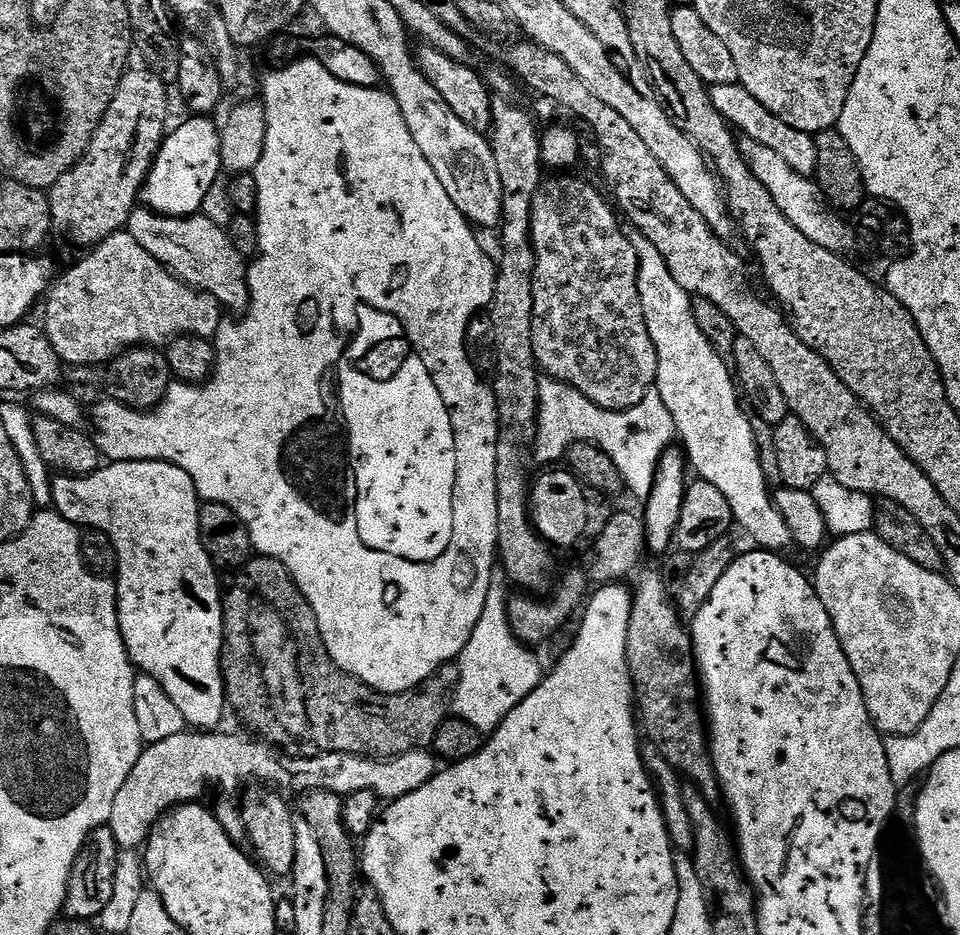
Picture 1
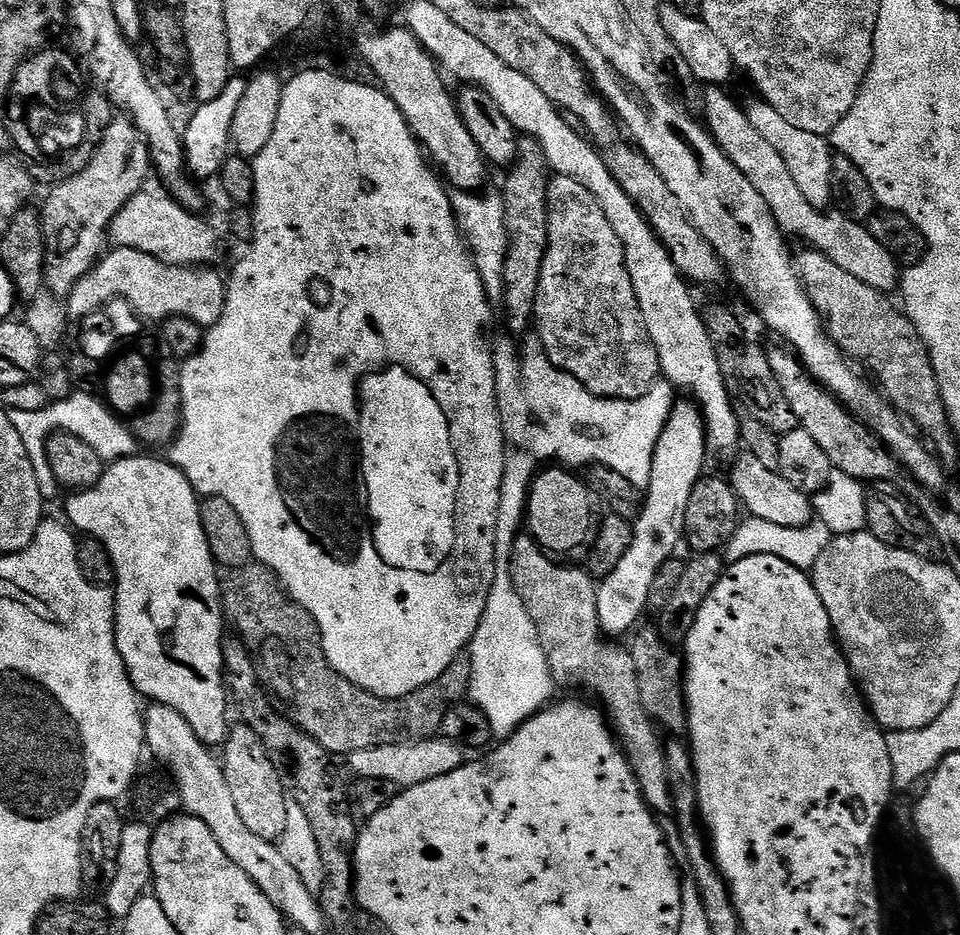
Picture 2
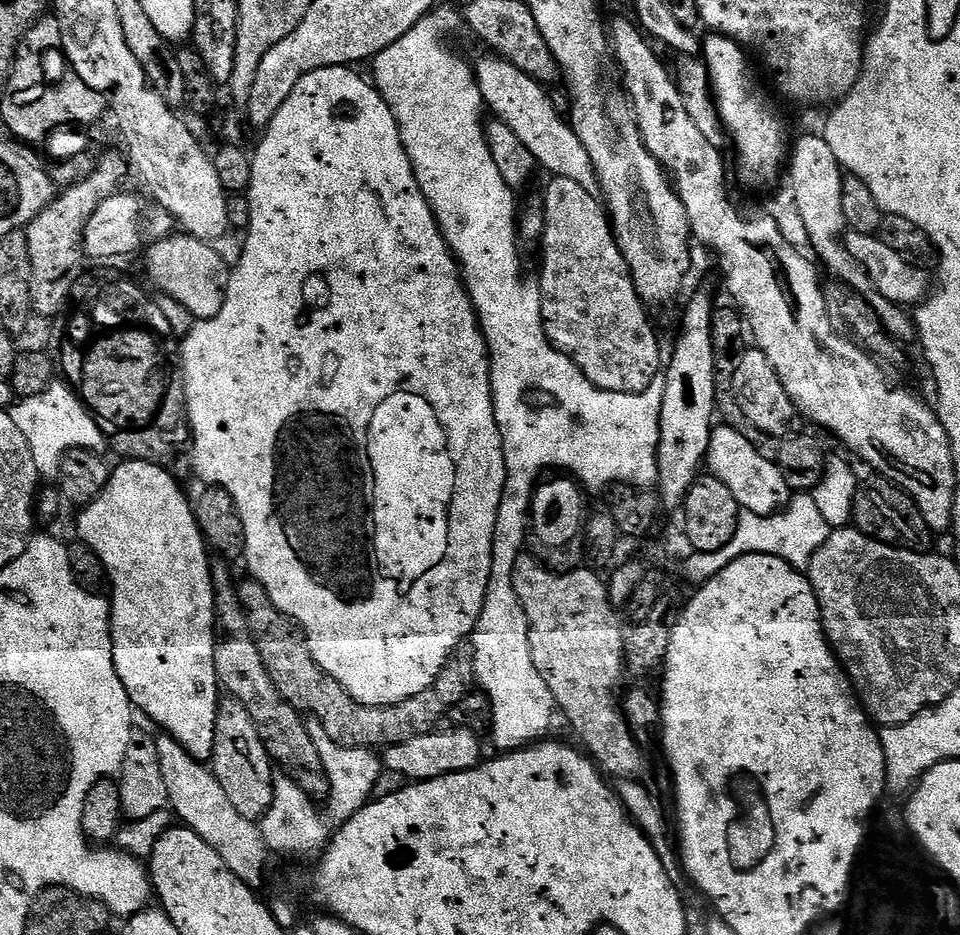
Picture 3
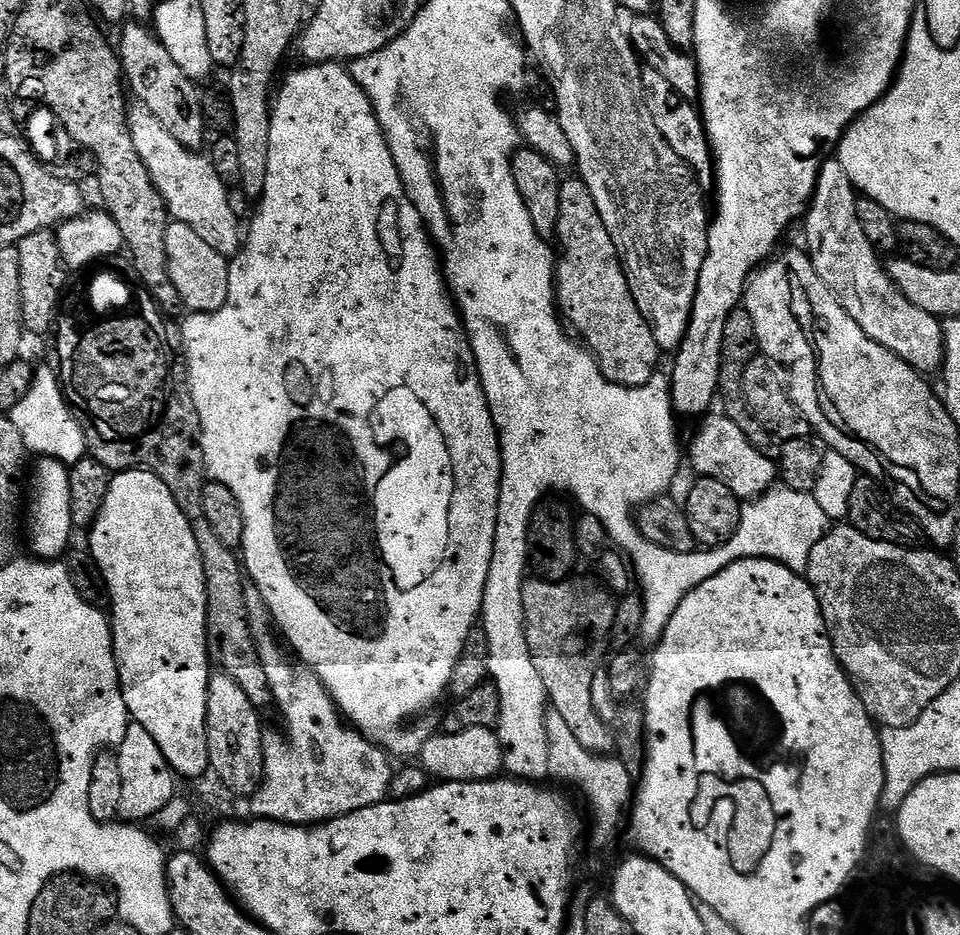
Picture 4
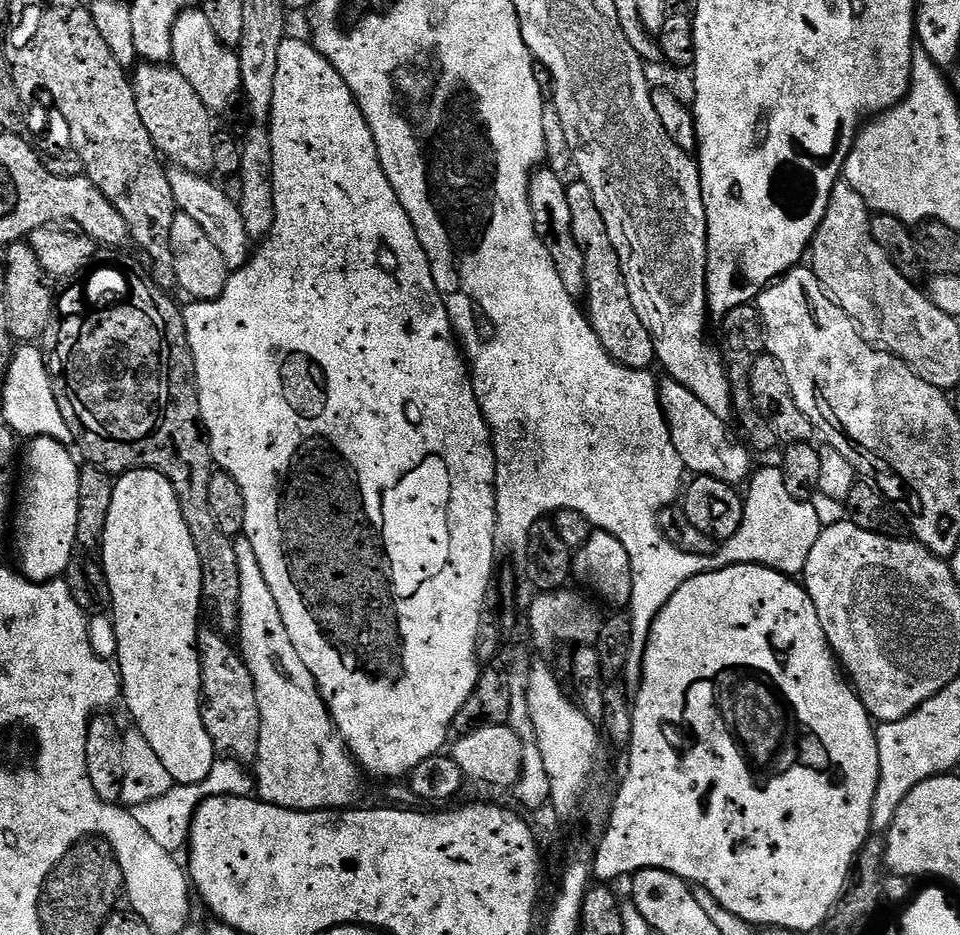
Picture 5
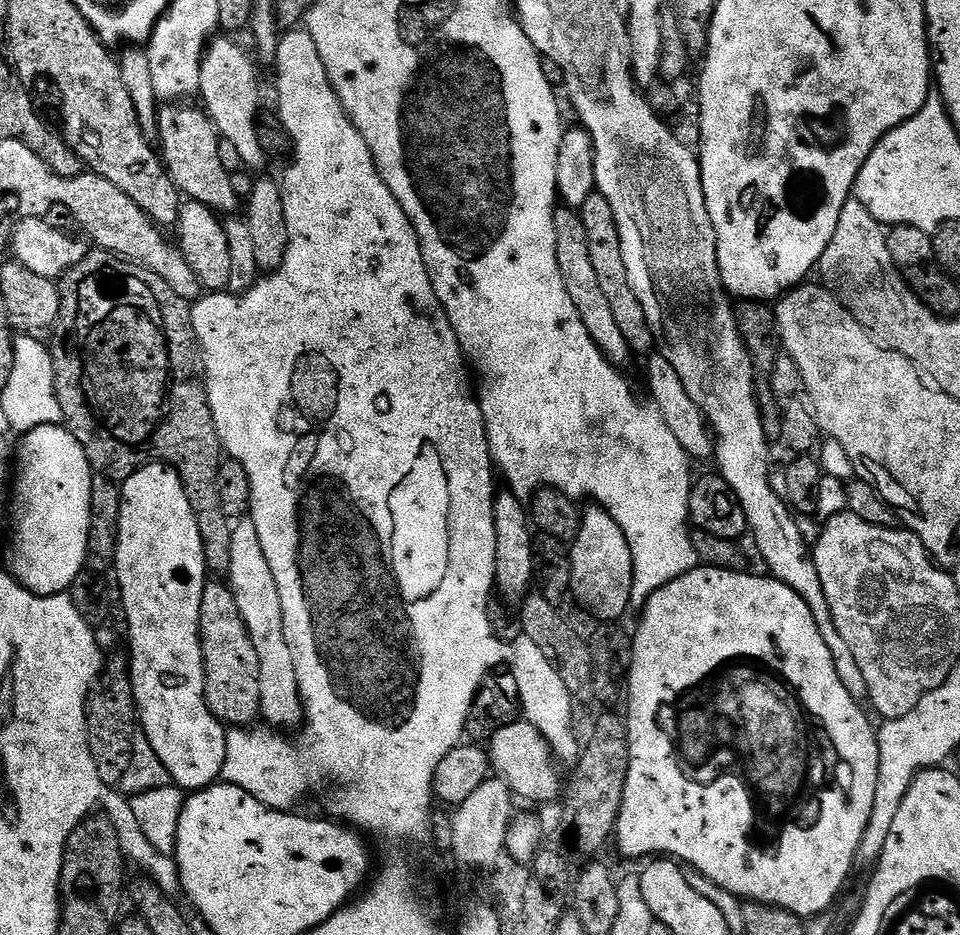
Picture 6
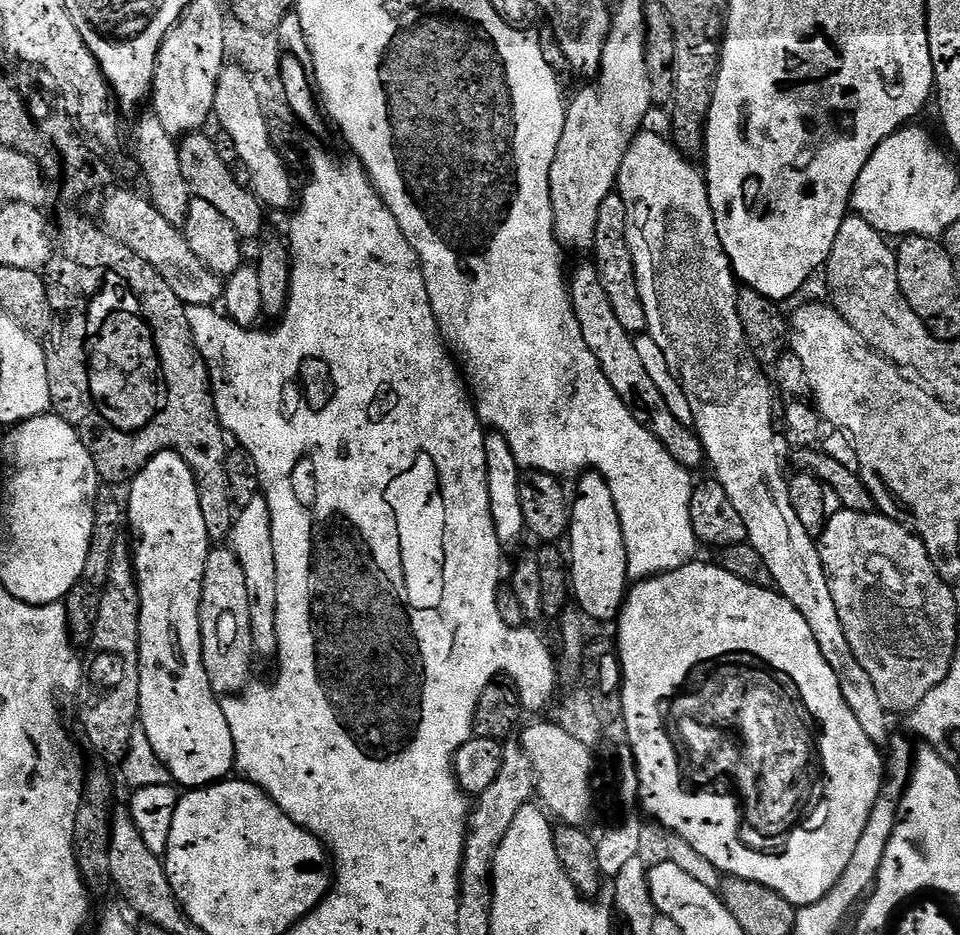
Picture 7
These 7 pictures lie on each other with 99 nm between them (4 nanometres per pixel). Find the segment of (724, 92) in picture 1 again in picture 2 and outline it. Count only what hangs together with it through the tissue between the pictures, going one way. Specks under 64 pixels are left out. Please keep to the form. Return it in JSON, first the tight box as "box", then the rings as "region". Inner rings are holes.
{"box":[746,98,834,210],"region":[[[756,98],[752,105],[747,105],[746,111],[750,123],[754,125],[754,130],[758,130],[758,134],[762,134],[762,138],[766,138],[766,142],[770,142],[770,146],[774,146],[778,154],[782,154],[782,159],[785,160],[786,167],[794,177],[798,190],[806,194],[806,200],[810,202],[810,206],[821,210],[827,209],[833,203],[832,157],[834,152],[829,141],[818,134],[798,130],[798,126],[786,122],[786,118],[782,118],[782,114],[778,114],[778,110],[774,110],[774,106],[770,106],[763,98]]]}

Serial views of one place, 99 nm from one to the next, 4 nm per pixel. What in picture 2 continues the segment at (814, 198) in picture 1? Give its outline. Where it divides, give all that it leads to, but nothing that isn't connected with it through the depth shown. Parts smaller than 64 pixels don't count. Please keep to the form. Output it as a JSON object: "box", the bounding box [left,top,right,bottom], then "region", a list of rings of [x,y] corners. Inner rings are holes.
{"box":[703,86,902,294],"region":[[[708,86],[704,91],[704,116],[703,123],[706,125],[712,140],[746,174],[754,190],[766,198],[766,206],[776,219],[776,225],[781,232],[789,237],[797,236],[800,240],[808,243],[809,249],[821,252],[830,262],[842,266],[849,274],[854,274],[858,282],[866,286],[874,286],[874,290],[885,294],[892,294],[897,291],[900,277],[902,275],[901,265],[895,256],[886,250],[886,246],[881,246],[870,234],[870,230],[861,221],[852,220],[839,210],[821,210],[810,206],[806,200],[806,194],[798,190],[798,185],[794,182],[790,170],[786,167],[782,154],[754,130],[754,125],[750,123],[747,111],[743,107],[739,108],[730,97],[724,93],[725,89],[720,86]],[[833,211],[833,212],[832,212]],[[792,235],[792,236],[791,236]]]}

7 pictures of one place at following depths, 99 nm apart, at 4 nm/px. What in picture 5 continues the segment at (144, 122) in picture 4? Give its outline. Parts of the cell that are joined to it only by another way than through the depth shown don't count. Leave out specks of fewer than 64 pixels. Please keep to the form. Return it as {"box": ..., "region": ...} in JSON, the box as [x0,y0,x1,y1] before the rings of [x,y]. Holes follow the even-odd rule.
{"box":[168,166,250,270],"region":[[[175,166],[168,168],[170,178],[170,190],[174,190],[174,202],[179,211],[190,214],[202,230],[206,230],[210,242],[218,246],[218,251],[222,253],[222,258],[226,258],[226,266],[229,270],[241,268],[250,259],[250,237],[246,234],[246,222],[242,222],[239,203],[232,200],[216,184],[208,181],[207,175],[199,176],[193,172],[188,172],[185,168]]]}

